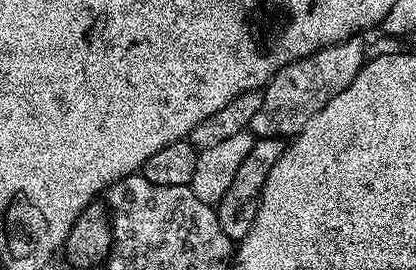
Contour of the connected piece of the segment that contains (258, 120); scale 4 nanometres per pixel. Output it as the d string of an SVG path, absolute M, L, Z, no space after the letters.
M362 37L347 38L332 46L321 48L301 60L291 62L281 68L267 81L261 93L261 108L257 108L257 116L253 116L249 127L250 133L256 138L281 138L290 139L299 134L337 92L349 88L349 84L357 76L357 72L367 61L369 51L362 42Z

